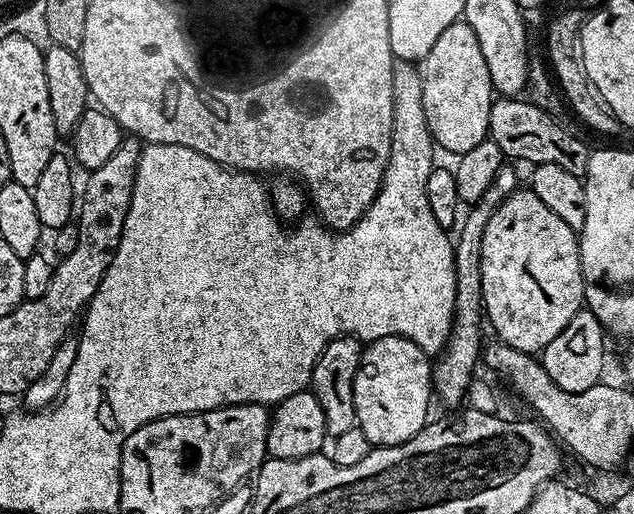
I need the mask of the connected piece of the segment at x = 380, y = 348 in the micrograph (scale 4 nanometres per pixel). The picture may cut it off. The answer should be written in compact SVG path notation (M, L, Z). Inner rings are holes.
M386 336L370 341L359 358L359 369L353 382L355 423L373 446L400 444L413 438L429 422L427 411L433 404L433 364L428 353L403 336Z

